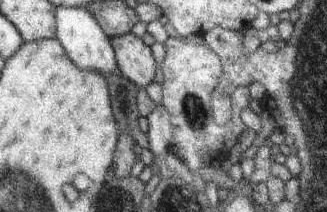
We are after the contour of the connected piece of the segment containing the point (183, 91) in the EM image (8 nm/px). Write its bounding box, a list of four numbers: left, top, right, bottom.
[160,36,250,191]

